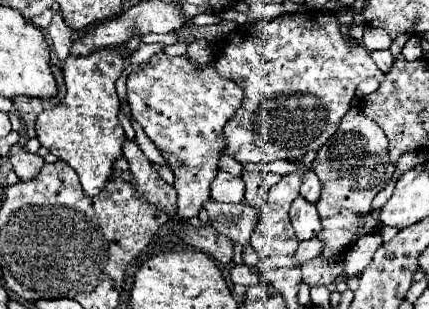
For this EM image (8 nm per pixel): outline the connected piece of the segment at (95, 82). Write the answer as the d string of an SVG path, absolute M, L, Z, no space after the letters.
M113 47L99 49L99 51L95 51L87 57L69 57L65 61L65 67L63 67L63 77L65 77L65 87L67 87L65 99L57 107L39 113L39 117L35 121L37 139L41 141L41 145L47 147L53 155L63 159L65 163L69 163L77 171L79 181L83 185L83 191L89 193L89 195L97 195L105 187L107 179L113 173L113 161L123 157L125 131L123 131L123 127L117 119L121 103L119 103L117 93L115 93L115 81L121 77L121 73L127 65L129 63Z

